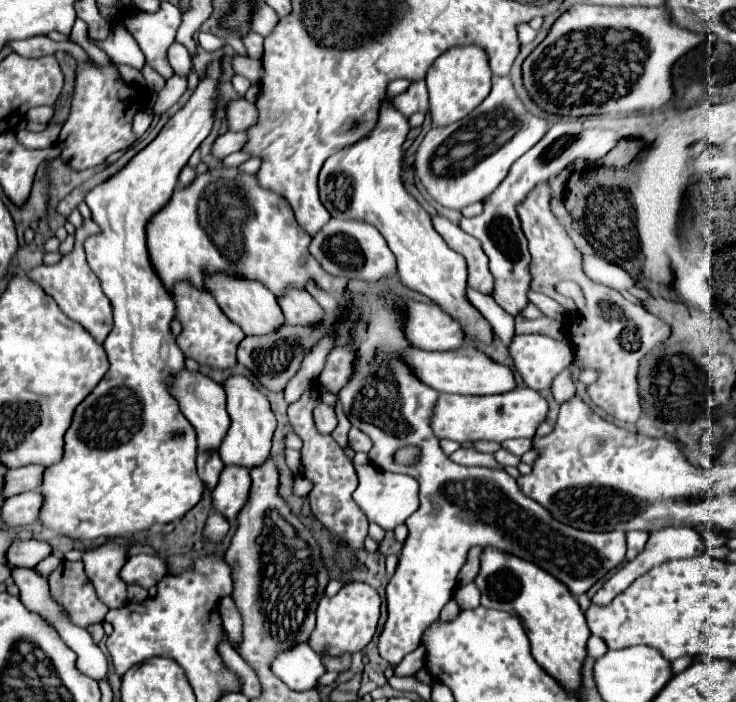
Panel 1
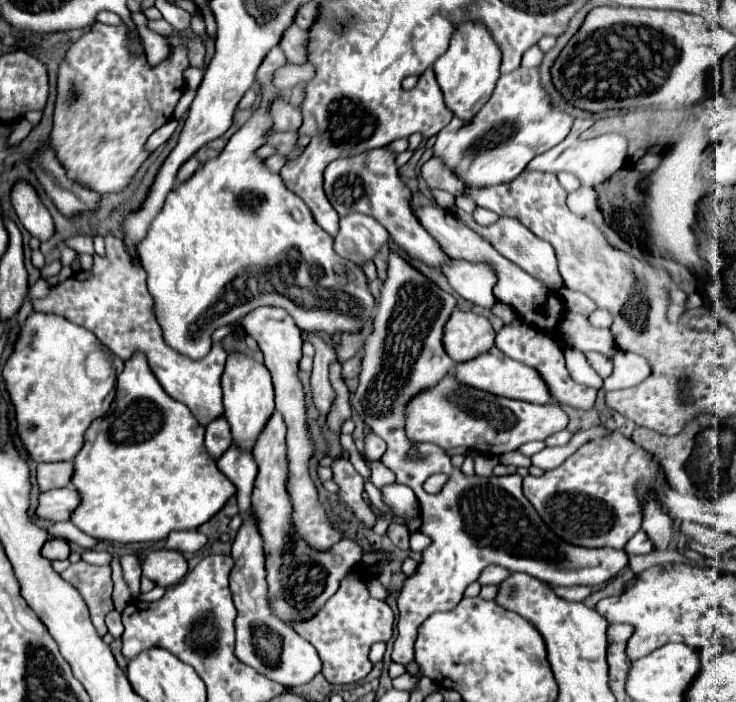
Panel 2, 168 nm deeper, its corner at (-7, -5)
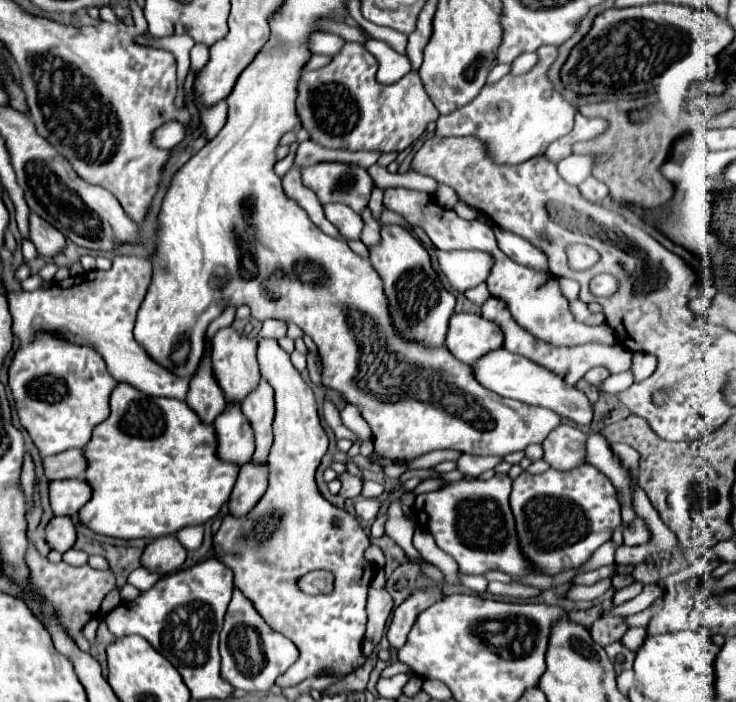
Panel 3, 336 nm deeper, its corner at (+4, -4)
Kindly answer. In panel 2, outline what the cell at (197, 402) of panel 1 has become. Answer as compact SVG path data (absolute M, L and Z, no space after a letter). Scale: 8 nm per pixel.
M111 234L105 236L105 246L105 258L95 254L91 270L75 272L71 278L53 286L47 298L33 300L33 310L63 316L69 322L91 330L99 338L99 342L103 342L113 354L123 360L129 360L135 352L145 354L149 368L163 386L163 390L171 398L187 404L197 422L201 426L207 426L211 420L223 414L221 374L227 358L223 344L215 342L211 352L201 360L191 360L171 350L165 344L161 336L161 326L155 320L153 298L147 290L147 272L143 270L141 262L131 256L123 240Z

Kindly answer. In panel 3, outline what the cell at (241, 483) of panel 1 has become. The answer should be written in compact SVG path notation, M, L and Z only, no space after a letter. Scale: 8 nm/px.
M236 405L226 407L226 411L214 421L214 433L218 441L216 455L222 461L232 461L238 467L248 463L254 453L252 429Z

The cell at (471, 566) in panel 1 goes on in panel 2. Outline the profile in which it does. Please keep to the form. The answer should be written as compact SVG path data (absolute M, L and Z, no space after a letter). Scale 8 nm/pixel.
M489 566L487 570L481 572L481 576L479 576L477 582L479 582L481 586L485 586L485 584L499 584L499 582L503 582L503 578L507 578L507 574L509 574L509 570L505 570L505 568Z

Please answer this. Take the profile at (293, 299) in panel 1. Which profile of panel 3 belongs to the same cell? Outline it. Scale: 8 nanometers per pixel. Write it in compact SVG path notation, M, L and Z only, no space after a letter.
M342 473L338 475L338 481L342 483L342 489L340 489L340 497L350 497L350 495L360 495L360 489L362 489L362 481L358 477L354 477L352 473Z

